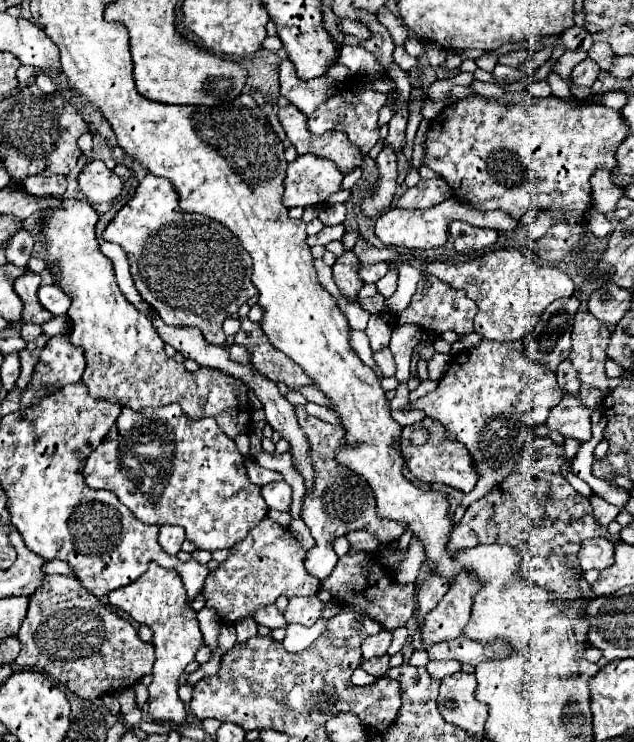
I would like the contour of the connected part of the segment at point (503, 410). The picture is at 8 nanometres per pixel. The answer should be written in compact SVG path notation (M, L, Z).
M481 340L479 346L453 356L451 366L433 394L413 402L408 396L407 382L399 382L397 396L389 402L389 408L405 410L409 405L412 409L423 410L427 416L441 422L447 434L463 442L471 452L481 478L475 490L463 496L461 506L469 506L515 470L519 452L533 440L531 422L547 420L549 410L561 402L563 388L557 384L553 372L525 360L523 342Z

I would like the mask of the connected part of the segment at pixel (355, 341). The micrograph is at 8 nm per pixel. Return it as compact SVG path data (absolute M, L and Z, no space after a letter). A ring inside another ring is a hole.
M349 330L349 344L357 352L357 356L363 360L363 364L367 364L377 374L377 378L383 378L383 374L381 374L381 370L379 370L379 366L377 366L377 362L373 358L373 352L369 348L367 334L359 332L359 330Z

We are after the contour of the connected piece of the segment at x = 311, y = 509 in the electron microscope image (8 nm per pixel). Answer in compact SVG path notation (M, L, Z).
M295 406L295 416L309 440L311 462L313 462L313 470L315 470L313 488L309 494L305 494L303 510L301 510L301 518L307 524L307 528L311 530L311 536L315 538L315 546L307 552L305 568L315 578L325 580L335 566L335 556L325 556L325 550L327 550L327 554L333 552L329 544L337 536L345 536L353 530L367 530L367 532L375 534L383 544L389 544L389 542L401 538L401 534L407 528L403 528L403 524L395 524L395 520L379 520L375 516L375 498L373 498L369 484L361 476L349 472L349 468L343 468L335 460L335 448L339 446L339 440L343 440L343 428L331 426L315 416L309 416L303 406Z

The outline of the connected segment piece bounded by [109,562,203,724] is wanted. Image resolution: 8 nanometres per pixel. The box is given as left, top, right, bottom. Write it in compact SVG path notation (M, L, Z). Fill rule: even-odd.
M149 564L149 570L133 584L119 588L109 594L109 604L127 612L139 624L147 624L153 630L155 664L153 682L149 686L149 714L155 720L167 720L173 724L185 724L187 712L185 704L177 694L177 680L185 666L195 660L197 650L203 646L203 634L199 630L197 612L187 604L187 592L183 588L181 576L175 570L161 568L159 564Z

